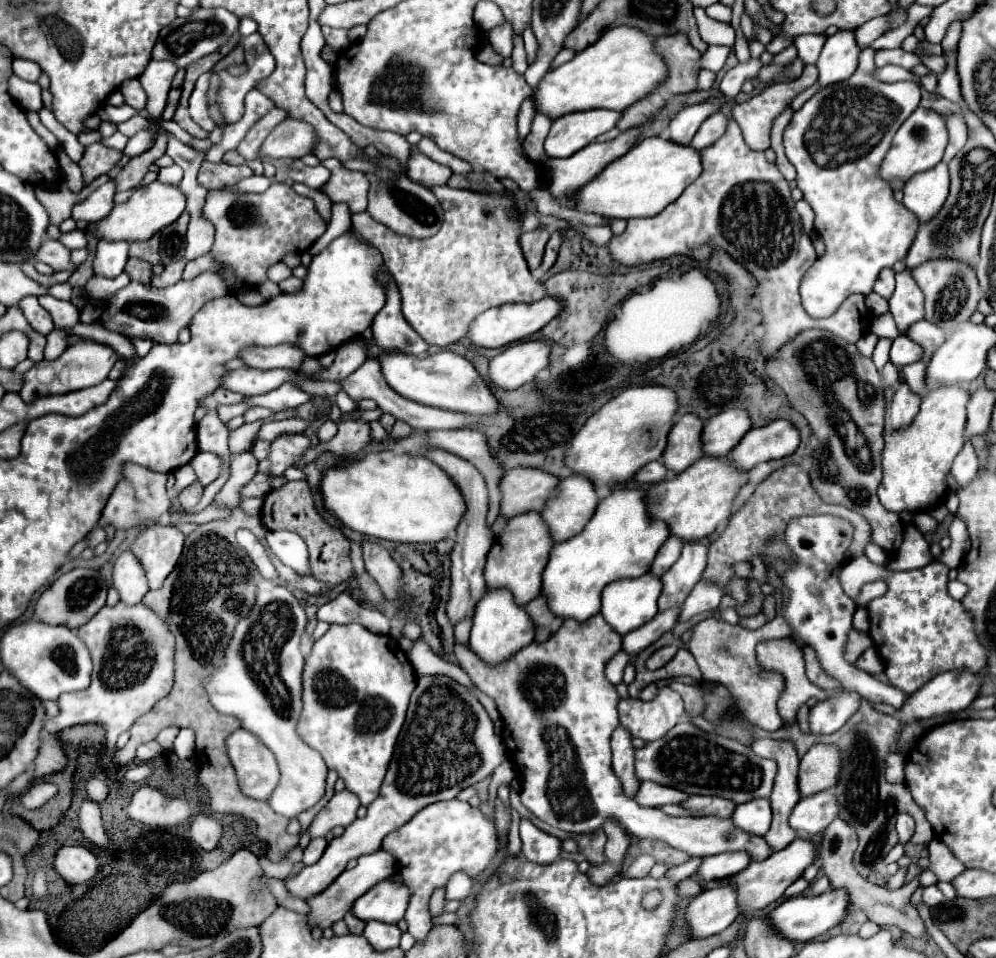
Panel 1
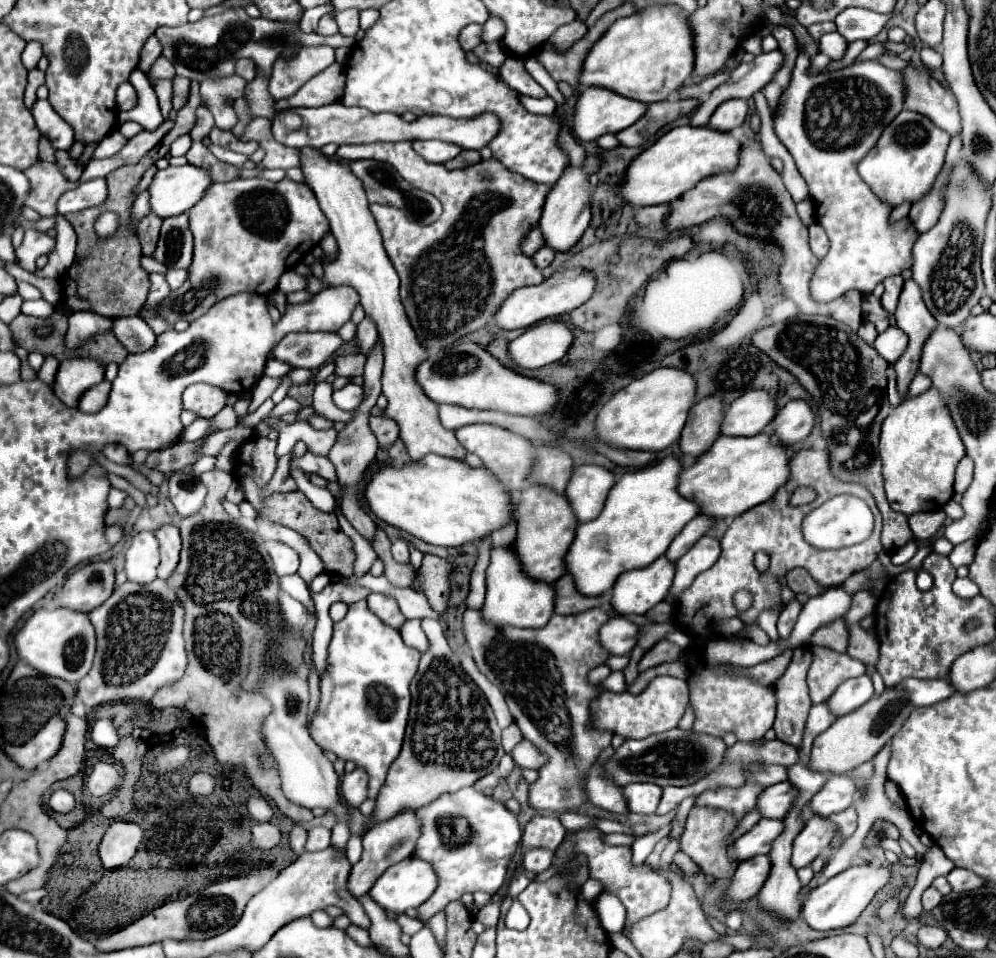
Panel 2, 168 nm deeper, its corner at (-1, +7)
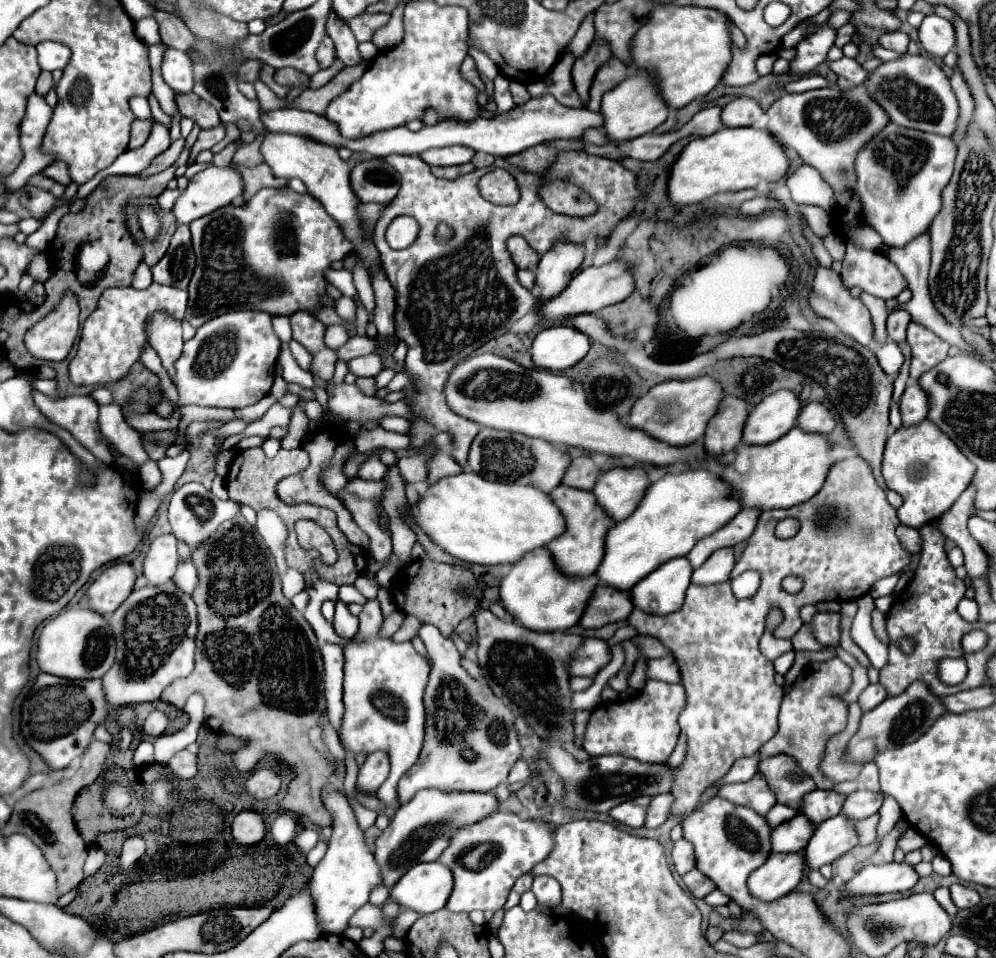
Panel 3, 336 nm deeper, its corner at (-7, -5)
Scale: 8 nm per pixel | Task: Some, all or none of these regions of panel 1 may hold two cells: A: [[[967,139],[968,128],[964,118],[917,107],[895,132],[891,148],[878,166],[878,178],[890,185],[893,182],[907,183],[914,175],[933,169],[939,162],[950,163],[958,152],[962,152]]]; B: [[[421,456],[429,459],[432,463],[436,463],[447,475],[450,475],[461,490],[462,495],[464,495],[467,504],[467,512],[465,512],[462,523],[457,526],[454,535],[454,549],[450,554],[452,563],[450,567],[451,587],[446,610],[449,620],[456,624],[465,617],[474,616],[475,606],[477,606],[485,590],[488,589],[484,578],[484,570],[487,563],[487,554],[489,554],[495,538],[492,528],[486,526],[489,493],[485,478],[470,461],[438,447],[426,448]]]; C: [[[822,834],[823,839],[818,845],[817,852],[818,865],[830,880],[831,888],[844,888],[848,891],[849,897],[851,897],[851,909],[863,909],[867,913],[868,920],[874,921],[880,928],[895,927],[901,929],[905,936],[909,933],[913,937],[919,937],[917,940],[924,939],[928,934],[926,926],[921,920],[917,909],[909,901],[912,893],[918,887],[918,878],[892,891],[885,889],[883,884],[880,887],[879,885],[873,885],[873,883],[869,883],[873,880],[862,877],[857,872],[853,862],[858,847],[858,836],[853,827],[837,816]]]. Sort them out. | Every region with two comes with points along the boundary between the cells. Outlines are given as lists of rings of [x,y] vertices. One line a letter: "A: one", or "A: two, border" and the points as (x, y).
A: two, border (942, 115), (941, 119), (947, 134), (947, 143), (942, 154), (942, 161)
B: one
C: one

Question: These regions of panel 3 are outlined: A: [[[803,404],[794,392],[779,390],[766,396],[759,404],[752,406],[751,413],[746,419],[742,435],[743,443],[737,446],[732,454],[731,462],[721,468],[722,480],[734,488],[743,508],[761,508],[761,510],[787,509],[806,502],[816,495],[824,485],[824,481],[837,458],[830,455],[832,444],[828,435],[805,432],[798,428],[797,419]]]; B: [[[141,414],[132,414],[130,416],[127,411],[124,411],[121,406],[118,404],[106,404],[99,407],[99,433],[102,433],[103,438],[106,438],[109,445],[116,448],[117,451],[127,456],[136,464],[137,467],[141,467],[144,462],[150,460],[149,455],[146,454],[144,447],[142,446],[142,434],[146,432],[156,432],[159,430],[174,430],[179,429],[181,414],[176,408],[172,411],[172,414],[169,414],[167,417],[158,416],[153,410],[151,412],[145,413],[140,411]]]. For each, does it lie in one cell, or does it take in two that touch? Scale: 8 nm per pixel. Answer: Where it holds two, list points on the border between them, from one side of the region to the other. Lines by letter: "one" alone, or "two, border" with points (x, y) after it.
A: two, border (796, 425), (769, 443), (743, 443)
B: two, border (124, 411), (122, 413), (123, 419), (140, 436)

